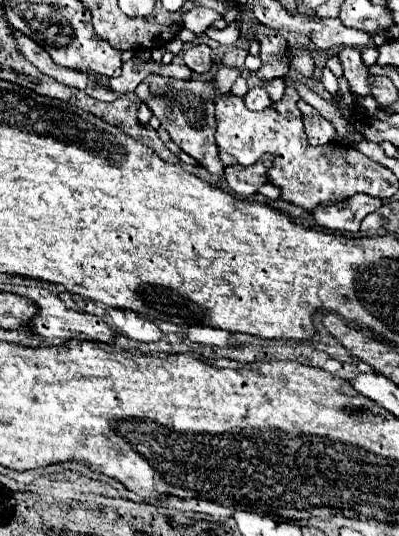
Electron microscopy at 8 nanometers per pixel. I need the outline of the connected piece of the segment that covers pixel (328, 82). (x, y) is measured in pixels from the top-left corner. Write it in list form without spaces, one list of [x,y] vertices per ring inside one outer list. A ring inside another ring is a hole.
[[[324,67],[324,71],[322,71],[322,77],[320,77],[320,81],[322,81],[322,85],[326,87],[326,91],[332,95],[332,97],[337,97],[338,95],[338,79],[334,77],[334,73],[328,69],[328,67]]]

